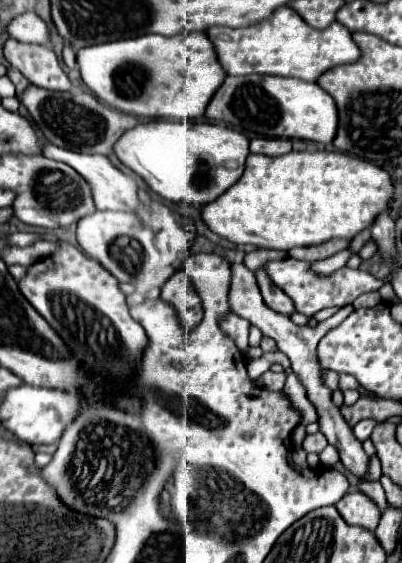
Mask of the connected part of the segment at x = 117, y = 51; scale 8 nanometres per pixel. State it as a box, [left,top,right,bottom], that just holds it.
[76,33,226,119]

